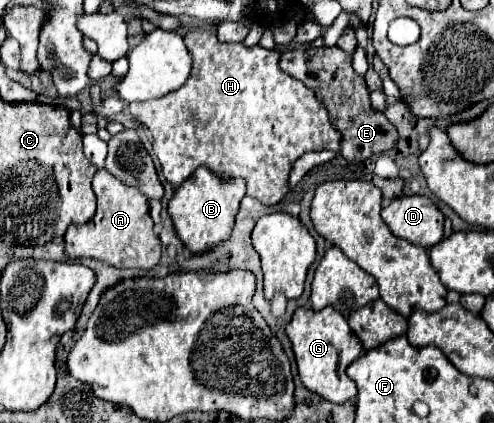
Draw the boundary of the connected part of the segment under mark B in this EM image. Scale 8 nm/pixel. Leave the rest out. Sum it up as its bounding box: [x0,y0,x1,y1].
[168,168,246,254]

